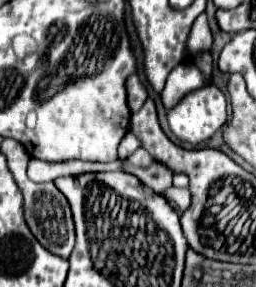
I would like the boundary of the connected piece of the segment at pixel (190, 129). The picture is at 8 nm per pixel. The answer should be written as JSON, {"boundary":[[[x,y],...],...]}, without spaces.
{"boundary":[[[214,84],[208,85],[189,93],[185,101],[169,111],[169,127],[181,141],[203,143],[227,121],[227,106],[226,95]]]}

